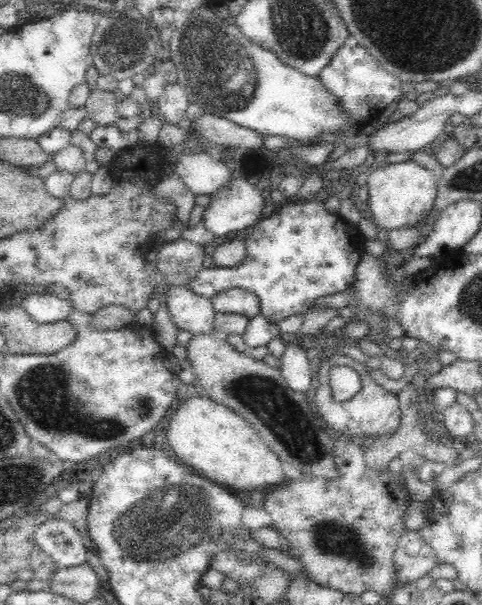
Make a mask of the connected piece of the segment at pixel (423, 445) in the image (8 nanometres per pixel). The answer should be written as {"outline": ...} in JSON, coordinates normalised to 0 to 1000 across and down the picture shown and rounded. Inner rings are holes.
{"outline":[[[853,633],[840,638],[832,648],[824,651],[828,660],[828,676],[832,679],[832,699],[828,709],[811,719],[786,721],[784,724],[772,724],[763,729],[747,731],[749,737],[757,742],[759,764],[768,775],[776,779],[801,779],[805,769],[813,759],[826,755],[830,749],[855,744],[865,749],[865,754],[882,755],[884,760],[917,765],[923,770],[942,770],[952,765],[946,764],[946,752],[954,747],[954,737],[929,739],[929,736],[917,736],[913,731],[900,731],[896,726],[888,726],[886,719],[876,716],[876,709],[869,706],[869,666],[865,664],[865,650],[861,648]]]}

